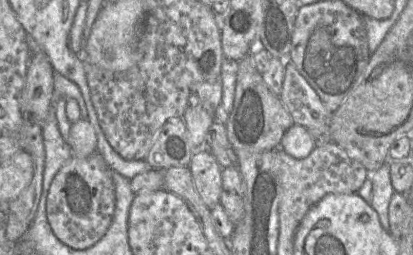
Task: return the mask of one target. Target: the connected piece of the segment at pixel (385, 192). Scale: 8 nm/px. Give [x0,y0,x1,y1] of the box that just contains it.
[368,161,395,232]

